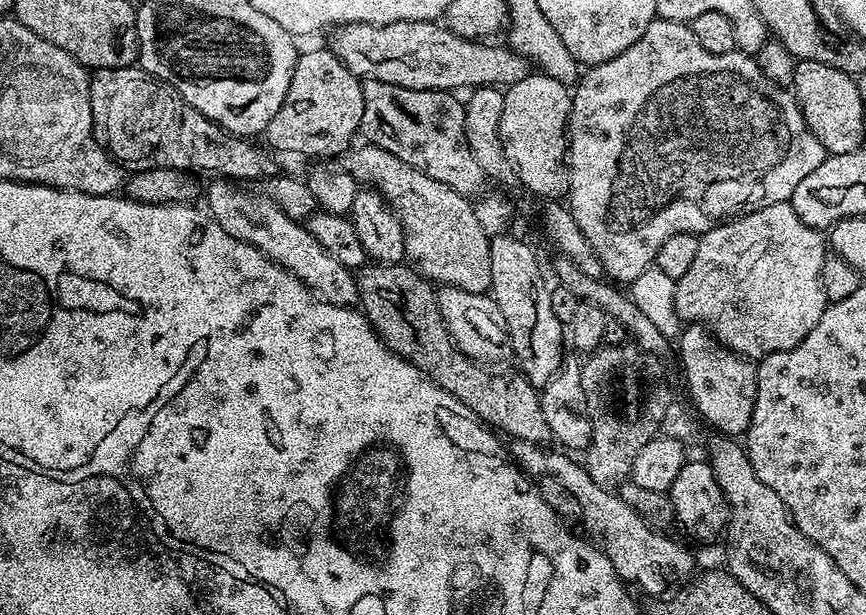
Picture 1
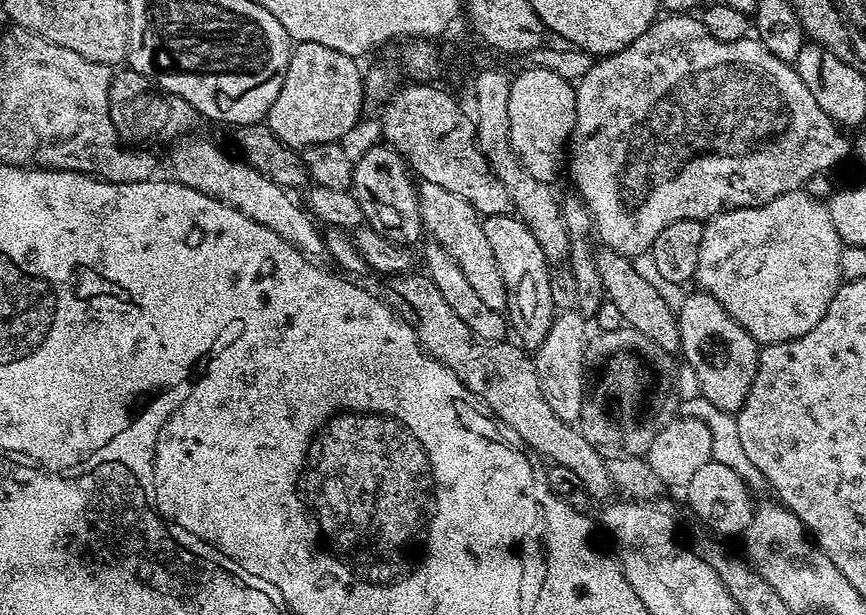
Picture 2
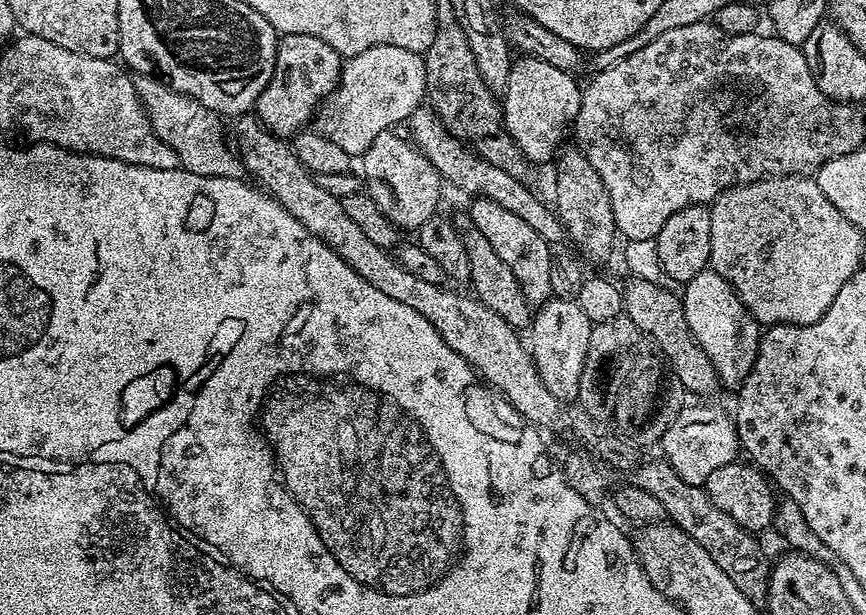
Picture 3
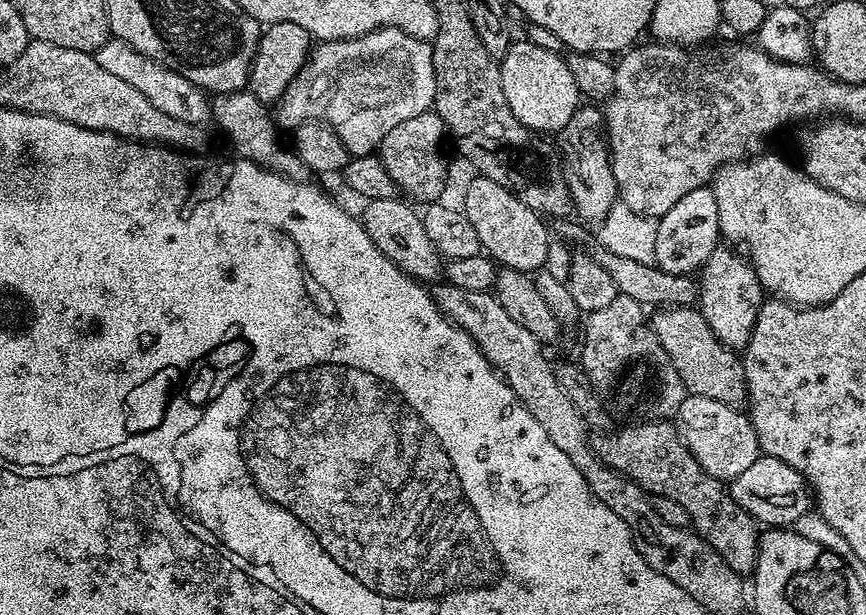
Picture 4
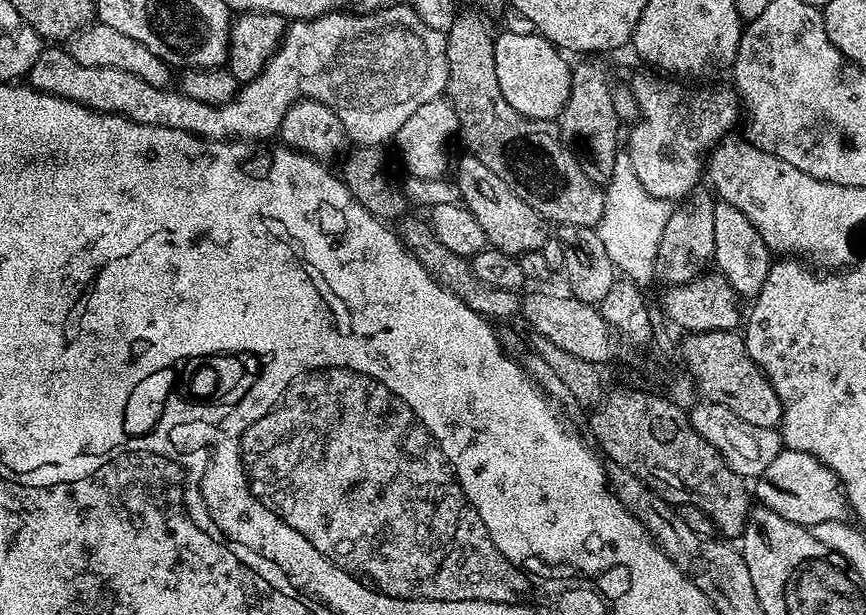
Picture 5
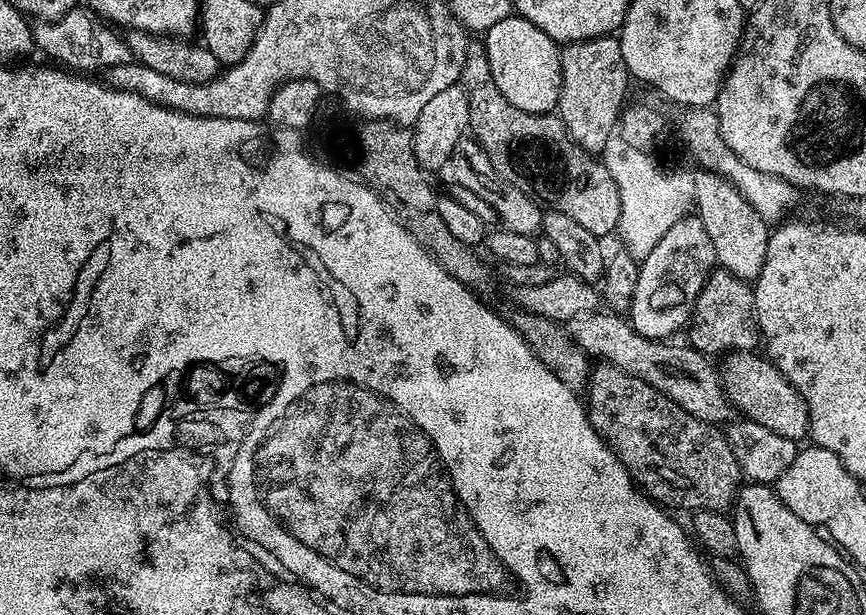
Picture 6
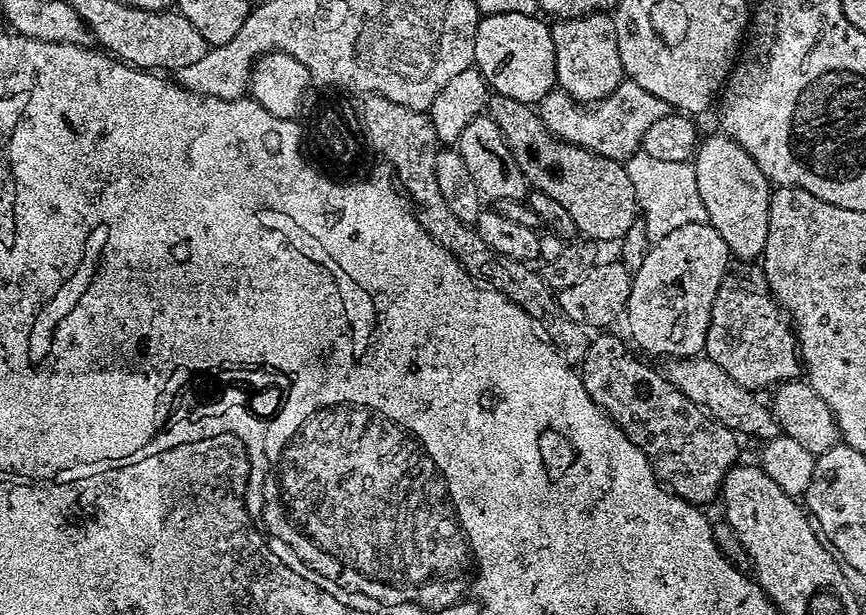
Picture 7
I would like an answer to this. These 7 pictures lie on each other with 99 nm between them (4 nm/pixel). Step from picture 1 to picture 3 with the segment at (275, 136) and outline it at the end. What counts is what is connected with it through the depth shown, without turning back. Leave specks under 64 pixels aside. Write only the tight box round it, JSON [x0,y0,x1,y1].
[254,34,342,138]

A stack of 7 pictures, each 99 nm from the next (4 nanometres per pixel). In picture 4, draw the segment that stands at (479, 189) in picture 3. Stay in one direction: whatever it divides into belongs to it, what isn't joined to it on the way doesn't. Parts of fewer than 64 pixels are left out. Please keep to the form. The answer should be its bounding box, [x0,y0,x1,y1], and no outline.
[555,218,698,310]

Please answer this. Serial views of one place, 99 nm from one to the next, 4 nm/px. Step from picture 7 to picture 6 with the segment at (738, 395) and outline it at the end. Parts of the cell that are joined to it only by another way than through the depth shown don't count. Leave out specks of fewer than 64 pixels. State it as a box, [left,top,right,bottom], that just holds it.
[566,310,734,426]

